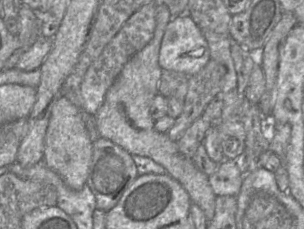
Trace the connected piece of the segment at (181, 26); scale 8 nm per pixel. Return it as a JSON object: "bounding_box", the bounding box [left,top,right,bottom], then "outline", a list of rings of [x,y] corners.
{"bounding_box":[159,16,210,78],"outline":[[[190,16],[172,18],[166,26],[159,52],[162,70],[181,72],[190,78],[210,60],[207,40],[194,20]]]}

